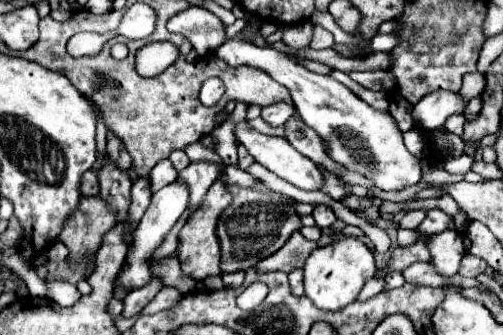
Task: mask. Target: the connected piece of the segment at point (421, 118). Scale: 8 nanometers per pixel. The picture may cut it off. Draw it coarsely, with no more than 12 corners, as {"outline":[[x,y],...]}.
{"outline":[[435,90],[413,106],[421,128],[435,130],[463,114],[459,92]]}

